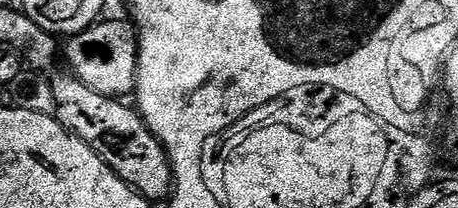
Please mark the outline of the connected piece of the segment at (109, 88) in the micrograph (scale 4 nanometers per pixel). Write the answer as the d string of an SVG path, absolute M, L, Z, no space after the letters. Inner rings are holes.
M107 19L66 38L63 43L63 63L65 59L69 66L66 67L68 74L87 85L87 89L95 89L95 93L105 95L108 99L121 99L132 96L137 86L137 37L128 22L125 24L117 19Z

